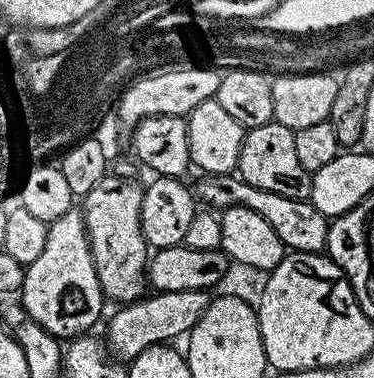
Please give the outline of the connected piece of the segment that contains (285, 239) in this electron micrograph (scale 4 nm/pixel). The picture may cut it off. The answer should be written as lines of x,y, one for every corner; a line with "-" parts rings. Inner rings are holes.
204,174
197,185
193,187
196,198
211,205
210,208
222,211
229,206
247,206
257,211
263,219
277,232
283,245
292,252
316,253
326,248
328,235
328,218
316,209
309,201
286,199
283,195
262,191
261,188
249,186
243,179
234,174
210,175

